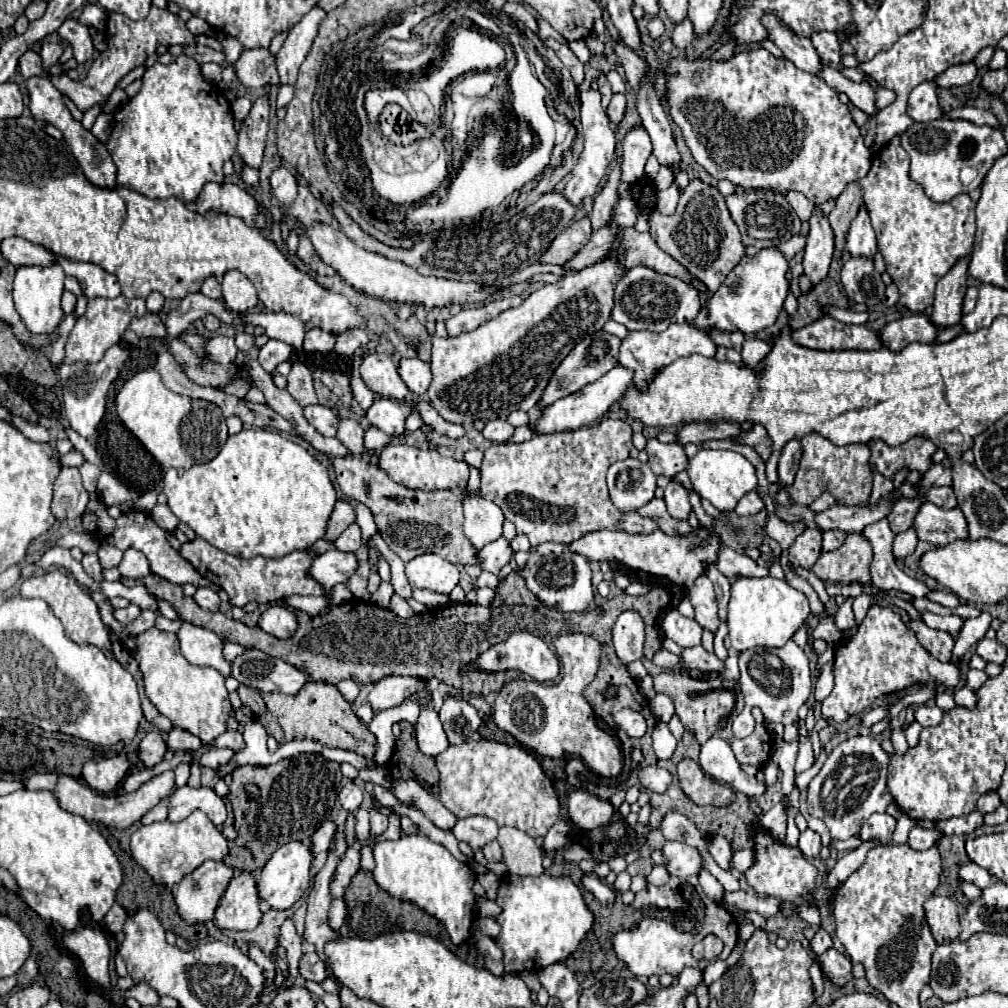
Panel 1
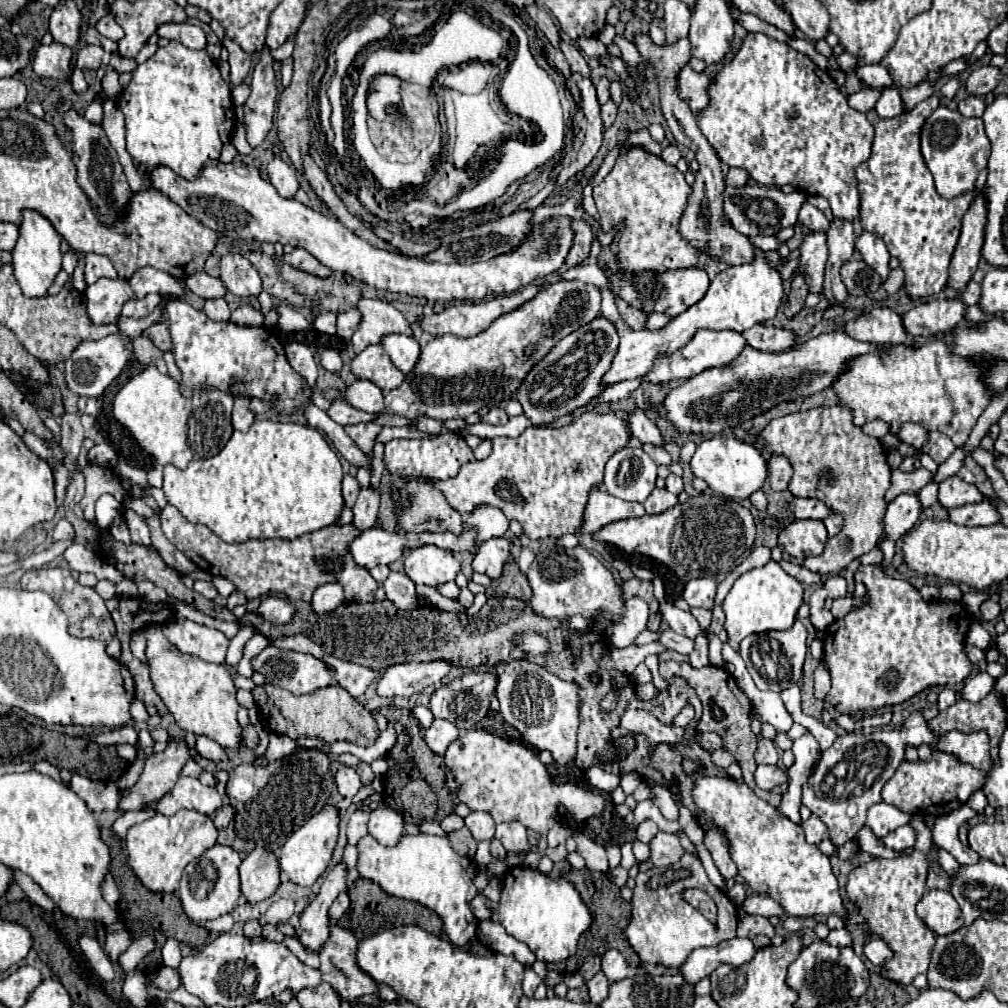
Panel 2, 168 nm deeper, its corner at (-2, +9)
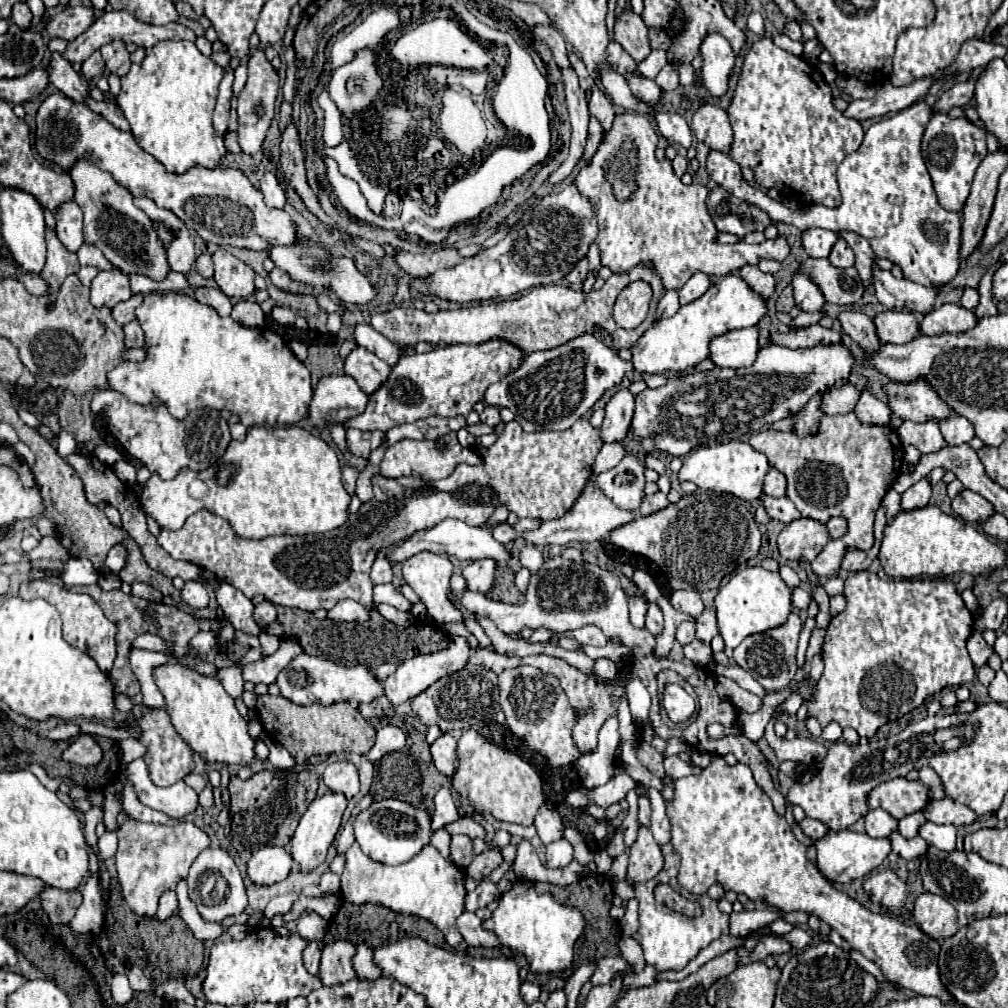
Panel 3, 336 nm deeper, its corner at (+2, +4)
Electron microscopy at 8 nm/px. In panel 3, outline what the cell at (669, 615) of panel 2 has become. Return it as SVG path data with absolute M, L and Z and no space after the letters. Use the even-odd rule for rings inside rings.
M688 620L688 622L682 622L680 626L678 626L678 632L676 632L676 640L680 642L680 644L688 644L688 642L692 642L694 640L694 628L696 624L692 622L692 620Z

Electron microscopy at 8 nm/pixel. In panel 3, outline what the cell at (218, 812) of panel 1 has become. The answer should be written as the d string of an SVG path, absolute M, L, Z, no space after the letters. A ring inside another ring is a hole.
M144 758L124 764L124 772L138 800L152 810L160 810L172 818L184 818L198 806L198 794L184 780L178 780L172 786L156 786L150 780Z

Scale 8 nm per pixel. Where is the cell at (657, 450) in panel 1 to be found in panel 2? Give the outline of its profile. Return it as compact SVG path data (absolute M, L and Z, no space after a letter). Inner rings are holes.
M634 411L628 419L628 429L634 437L640 439L640 443L652 443L656 447L664 447L664 437L656 423L644 413L644 411Z

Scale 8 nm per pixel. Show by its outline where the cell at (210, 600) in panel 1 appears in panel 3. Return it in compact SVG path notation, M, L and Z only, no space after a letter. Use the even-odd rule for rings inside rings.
M188 580L180 590L180 598L192 608L206 608L208 606L208 590L202 582Z

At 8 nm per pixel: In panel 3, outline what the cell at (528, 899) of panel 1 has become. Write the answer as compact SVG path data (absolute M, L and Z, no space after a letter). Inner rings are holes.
M520 880L516 886L498 898L498 908L492 912L494 934L502 942L522 954L532 972L562 972L572 966L574 942L584 930L584 918L576 908L564 906L552 894L536 894L534 884Z

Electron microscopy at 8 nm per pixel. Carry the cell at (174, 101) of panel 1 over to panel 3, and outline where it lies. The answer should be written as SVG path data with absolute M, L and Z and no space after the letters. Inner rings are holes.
M160 40L152 48L146 50L146 56L142 62L132 64L130 72L122 76L122 90L118 96L118 106L124 110L126 120L132 126L132 134L138 142L138 146L152 154L158 162L166 166L168 172L184 174L192 166L204 166L204 168L218 168L220 158L226 154L222 138L214 134L212 126L212 112L216 106L218 96L218 84L224 76L224 68L214 64L212 58L204 56L194 42L190 40Z

